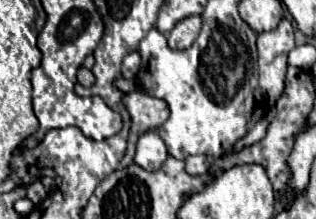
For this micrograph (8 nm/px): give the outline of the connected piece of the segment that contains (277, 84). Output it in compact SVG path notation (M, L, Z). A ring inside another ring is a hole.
M280 25L276 31L268 33L258 33L258 85L262 93L268 97L270 103L278 101L282 91L284 91L284 77L286 77L286 67L288 67L288 53L294 49L294 37L280 37Z

